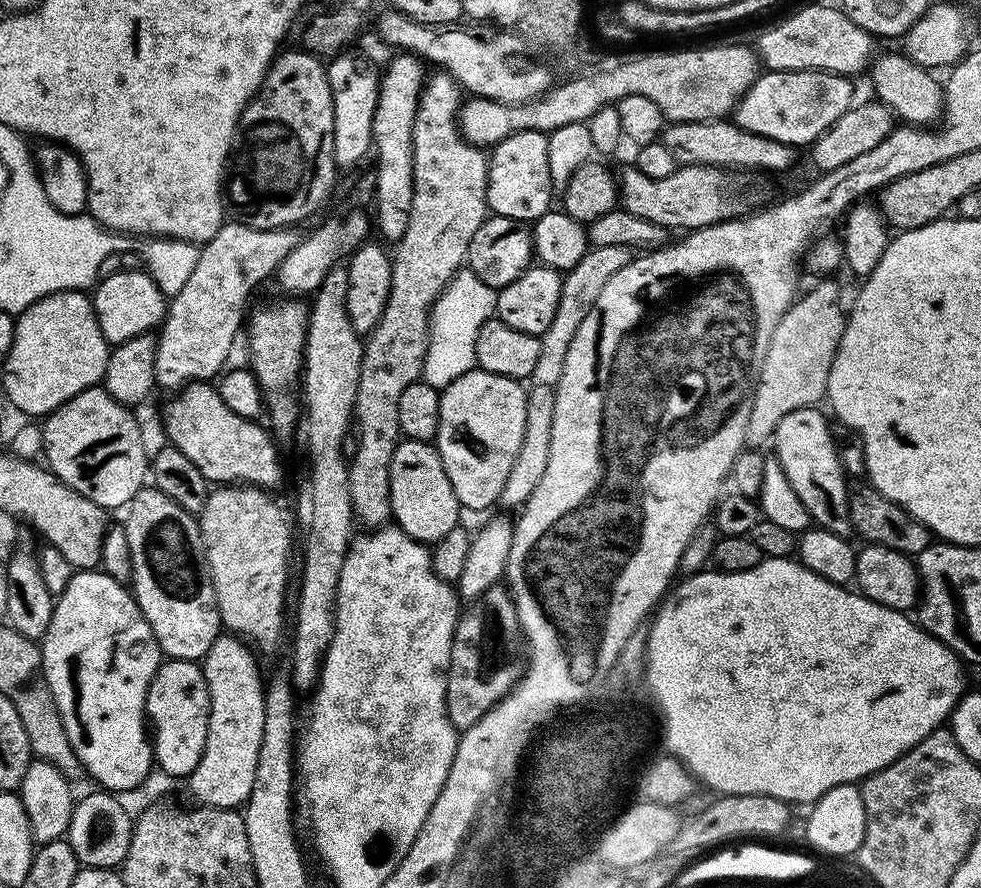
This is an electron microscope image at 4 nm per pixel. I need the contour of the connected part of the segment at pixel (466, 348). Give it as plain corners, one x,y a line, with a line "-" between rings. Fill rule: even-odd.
461,270
452,277
452,280
444,287
444,292
432,305
432,314
428,318
428,349
424,358
424,383
441,390
453,384
458,377
476,368
476,355
474,354
474,342
478,338
478,330
487,320
493,319
496,311
497,289
486,286
482,278
478,278
472,272

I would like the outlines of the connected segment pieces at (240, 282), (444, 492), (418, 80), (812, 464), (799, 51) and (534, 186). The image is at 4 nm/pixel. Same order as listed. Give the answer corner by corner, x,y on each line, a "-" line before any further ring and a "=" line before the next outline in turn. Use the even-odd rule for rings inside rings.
226,222
210,238
208,243
200,248
198,263
194,265
194,270
190,278
182,285
182,290
167,301
166,311
163,321
156,336
156,361
154,370
156,371
157,385
162,389
172,388
179,390
188,384
198,384
201,382
212,382
225,371
229,363
228,355
232,352
232,347
236,344
236,335
241,335
242,325
246,320
246,313
249,311
248,299
252,296
252,291
271,277
280,269
282,262
298,246
302,239
302,232
299,227
291,228
251,228
245,224
=
404,438
396,445
394,458
390,462
390,502
395,527
402,529
407,536
420,541
421,544
435,544
438,538
444,537
461,523
462,509
454,494
454,486
450,486
450,478
446,478
446,470
442,466
439,452
427,440
=
396,54
396,57
388,64
388,69
383,69
380,78
380,89
378,90
378,102
374,110
374,130
372,131
372,146
374,149
374,157
376,156
376,172
374,171
374,209
376,208
376,220
374,216
374,228
381,232
386,239
391,242
399,242
406,234
406,226
410,222
410,206
414,200
414,180
412,178
412,134
414,132
414,118
418,111
418,102
420,101
420,91
424,89
424,82
426,79
425,65
422,63
419,56
415,54
=
813,406
786,414
778,422
771,438
773,455
812,520
819,527
847,537
853,531
852,519
849,518
848,476
841,466
835,435
832,436
828,422
820,410
=
812,4
809,8
800,8
793,16
777,22
760,36
758,55
769,69
778,72
837,72
839,76
856,78
860,71
867,69
874,59
872,52
874,37
872,33
862,30
839,7
827,8
824,4
=
534,130
510,134
495,144
488,156
486,198
489,213
534,222
553,207
554,185
550,178
550,161
546,159
547,145
547,135

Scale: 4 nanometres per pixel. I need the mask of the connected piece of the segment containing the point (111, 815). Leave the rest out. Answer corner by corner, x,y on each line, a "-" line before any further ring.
95,790
75,801
66,839
85,868
119,869
123,865
132,841
133,817
107,790

